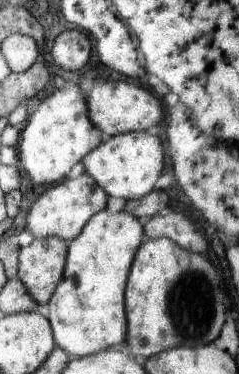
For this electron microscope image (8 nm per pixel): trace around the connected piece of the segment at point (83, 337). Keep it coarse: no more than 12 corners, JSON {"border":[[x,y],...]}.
{"border":[[105,209],[69,241],[44,313],[70,358],[125,343],[146,240]]}

